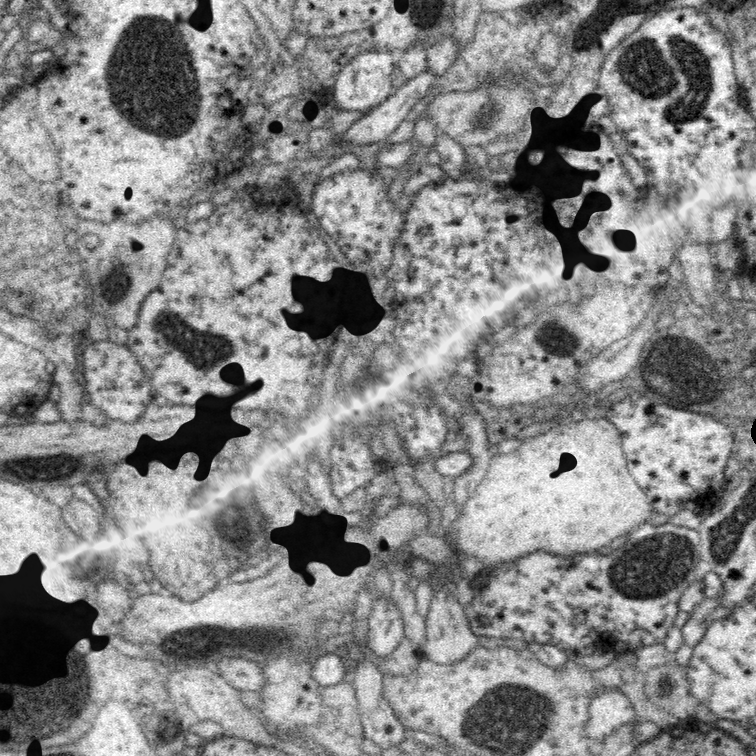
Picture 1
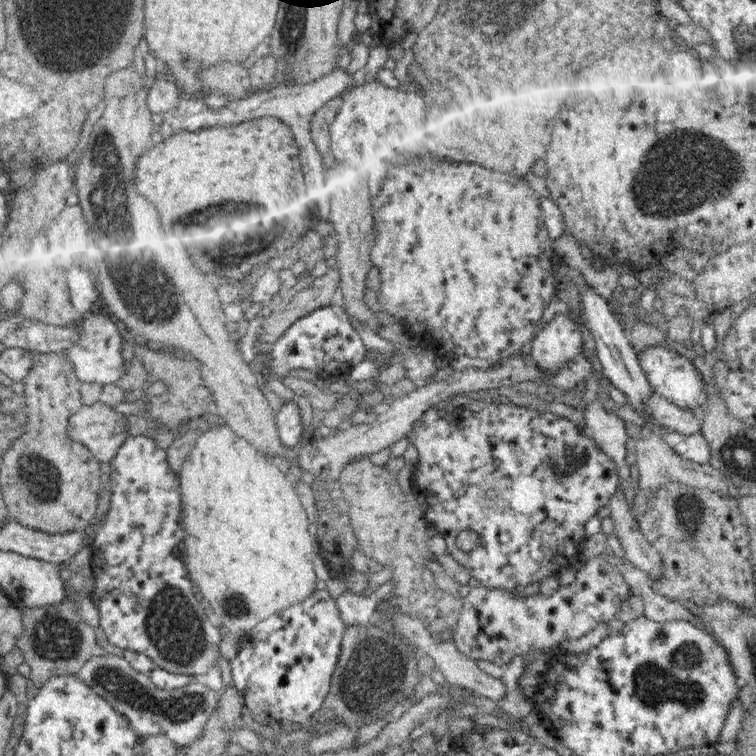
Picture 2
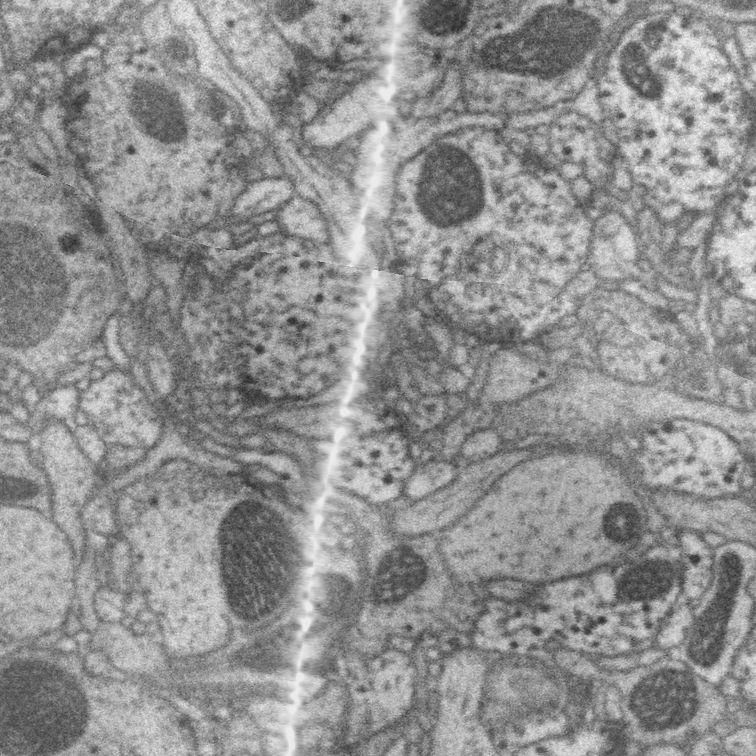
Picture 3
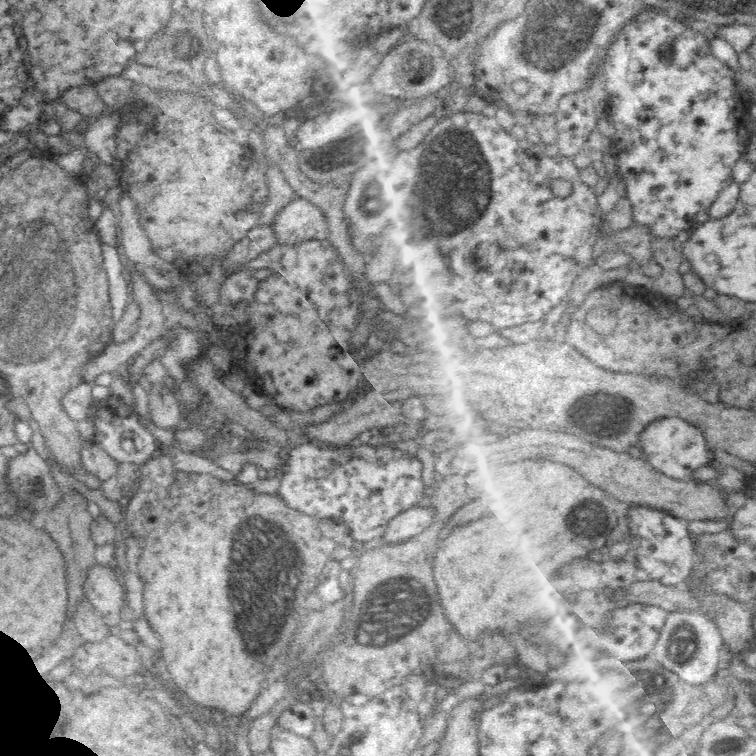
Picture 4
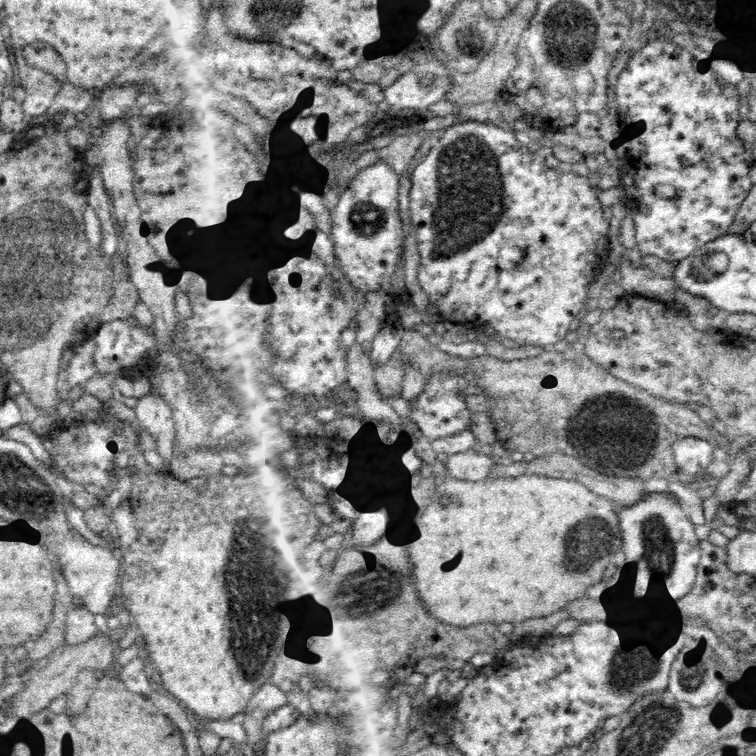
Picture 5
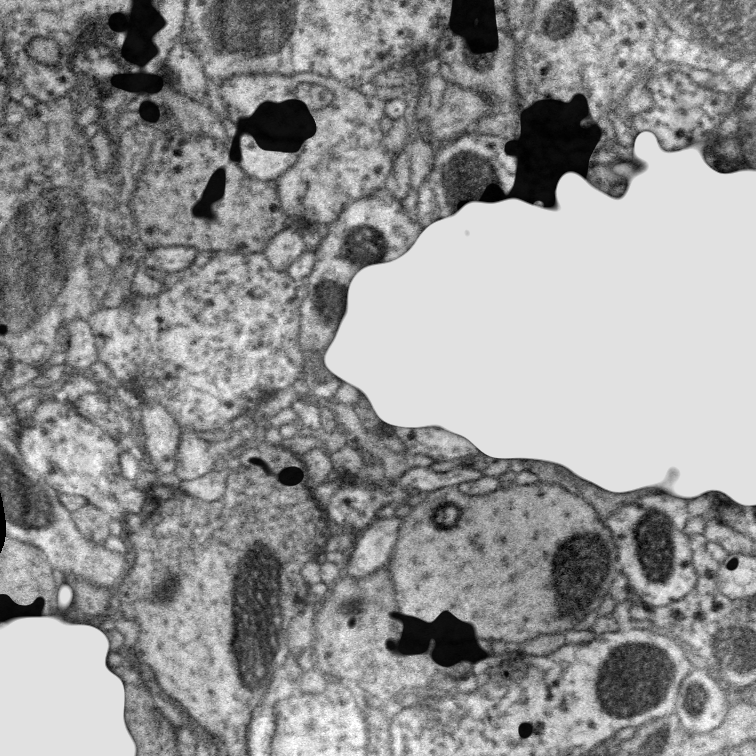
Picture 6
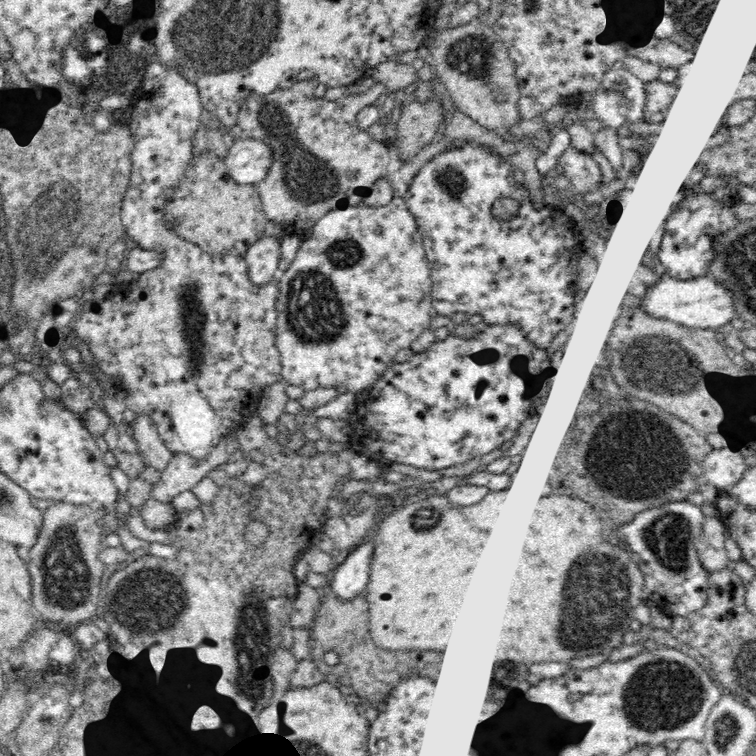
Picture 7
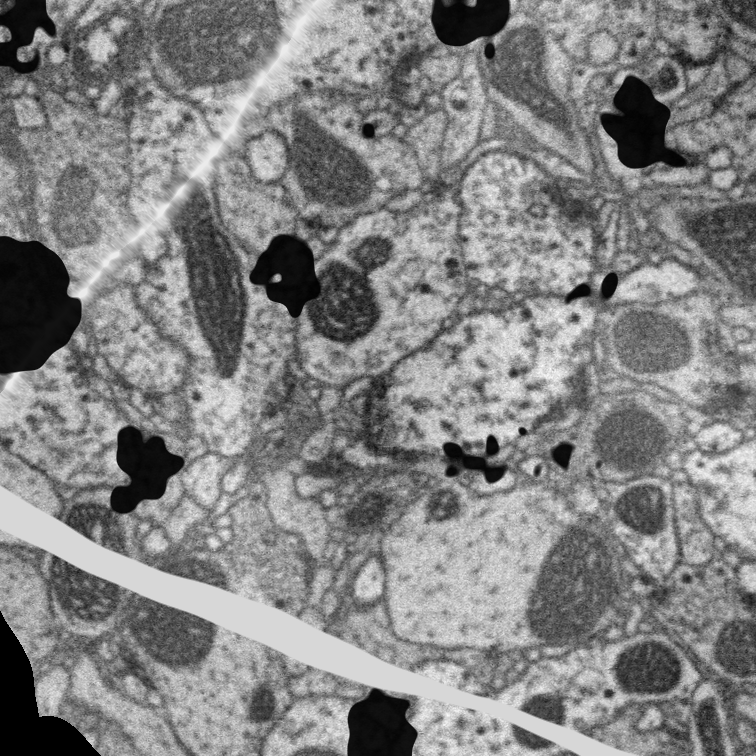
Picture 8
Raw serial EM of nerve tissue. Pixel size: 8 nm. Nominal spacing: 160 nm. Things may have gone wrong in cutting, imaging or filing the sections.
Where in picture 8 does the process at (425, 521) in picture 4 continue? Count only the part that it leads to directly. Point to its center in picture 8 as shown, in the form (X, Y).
(370, 582)

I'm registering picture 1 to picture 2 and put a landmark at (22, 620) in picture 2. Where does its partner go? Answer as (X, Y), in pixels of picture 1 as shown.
(644, 727)

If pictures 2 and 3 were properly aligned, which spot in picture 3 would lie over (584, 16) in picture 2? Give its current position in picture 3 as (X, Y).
(17, 193)

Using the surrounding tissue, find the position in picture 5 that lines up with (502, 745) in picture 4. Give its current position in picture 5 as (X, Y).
(488, 717)

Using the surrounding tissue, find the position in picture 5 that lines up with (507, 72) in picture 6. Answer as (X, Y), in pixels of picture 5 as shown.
(505, 64)

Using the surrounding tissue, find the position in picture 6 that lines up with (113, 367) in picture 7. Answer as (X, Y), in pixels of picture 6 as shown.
(130, 373)

